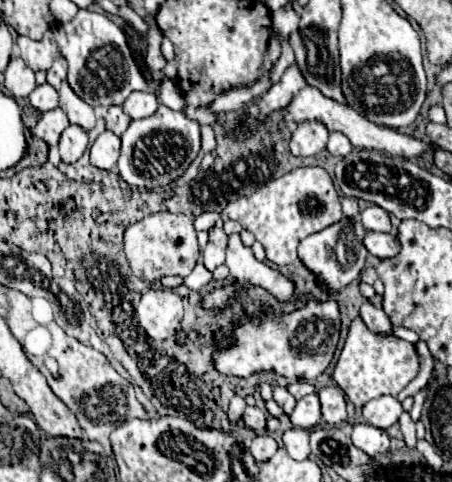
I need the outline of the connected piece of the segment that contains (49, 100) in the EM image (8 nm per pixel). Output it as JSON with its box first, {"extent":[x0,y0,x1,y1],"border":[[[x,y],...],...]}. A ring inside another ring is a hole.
{"extent":[28,84,60,112],"border":[[[50,84],[36,86],[36,90],[30,94],[28,100],[40,112],[48,112],[48,110],[54,110],[60,106],[60,96],[54,88],[50,88]]]}

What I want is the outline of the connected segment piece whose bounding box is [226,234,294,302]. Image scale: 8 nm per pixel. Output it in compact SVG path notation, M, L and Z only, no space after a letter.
M238 234L228 236L228 248L226 248L226 266L230 268L230 274L236 280L246 280L256 286L266 288L272 292L280 302L294 300L294 286L290 280L286 280L278 270L268 268L264 262L258 262L252 256L252 250L246 248L240 242Z

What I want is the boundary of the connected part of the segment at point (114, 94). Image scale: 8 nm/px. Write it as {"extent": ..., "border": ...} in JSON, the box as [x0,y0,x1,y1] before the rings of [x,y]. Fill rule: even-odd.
{"extent":[54,8,146,106],"border":[[[80,8],[74,20],[54,28],[54,38],[60,46],[60,54],[68,60],[70,88],[90,106],[122,104],[130,92],[146,90],[146,80],[130,54],[122,28],[118,28],[106,14]]]}

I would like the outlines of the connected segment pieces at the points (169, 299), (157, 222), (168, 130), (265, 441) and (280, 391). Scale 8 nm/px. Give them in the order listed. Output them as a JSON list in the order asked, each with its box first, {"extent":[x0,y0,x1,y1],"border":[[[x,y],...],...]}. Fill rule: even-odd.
[{"extent":[135,288,183,340],"border":[[[168,288],[142,294],[142,300],[135,308],[135,318],[149,338],[165,340],[178,330],[183,316],[182,300]]]},{"extent":[124,212,200,282],"border":[[[158,212],[128,226],[124,232],[124,252],[132,272],[138,278],[148,282],[160,280],[162,276],[168,276],[168,274],[186,278],[194,270],[200,258],[200,246],[196,240],[192,218],[184,214],[172,214],[172,212]]]},{"extent":[120,104,200,190],"border":[[[160,104],[160,108],[152,116],[132,120],[128,130],[120,138],[120,178],[130,186],[150,190],[156,186],[168,186],[184,174],[184,170],[190,166],[190,162],[200,150],[200,124],[196,120],[186,118],[184,112],[174,112],[168,106]]]},{"extent":[250,434,278,462],"border":[[[262,434],[262,436],[256,436],[252,440],[252,446],[250,446],[250,452],[255,460],[260,462],[266,462],[274,456],[274,452],[278,450],[277,442],[272,436],[268,434]]]},{"extent":[274,386,296,414],"border":[[[276,386],[276,388],[274,388],[274,400],[276,400],[276,404],[278,404],[286,414],[290,414],[290,412],[294,410],[294,406],[296,406],[294,396],[288,392],[288,388],[282,388],[282,386]]]}]

